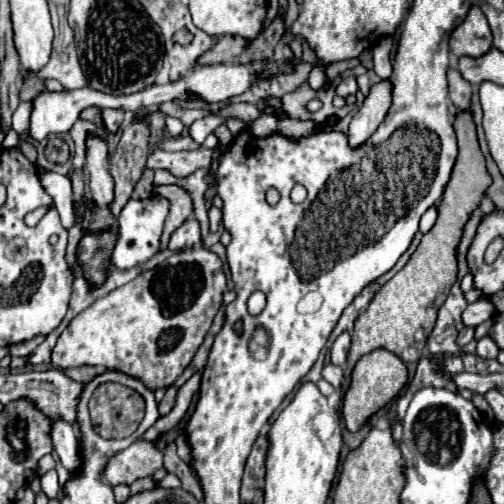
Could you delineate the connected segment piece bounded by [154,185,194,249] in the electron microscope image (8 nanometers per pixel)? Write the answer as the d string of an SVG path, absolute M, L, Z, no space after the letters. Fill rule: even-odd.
M156 185L154 191L160 193L162 197L168 197L168 201L172 201L172 209L168 213L168 221L166 221L164 237L162 237L162 249L166 249L166 243L168 243L168 237L172 235L172 231L176 227L180 227L194 213L192 211L194 203L192 203L190 193L180 185Z

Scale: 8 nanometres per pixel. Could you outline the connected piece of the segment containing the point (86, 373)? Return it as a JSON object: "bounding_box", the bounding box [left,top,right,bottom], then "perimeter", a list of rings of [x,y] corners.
{"bounding_box":[64,365,108,383],"perimeter":[[[84,365],[84,367],[80,367],[80,369],[66,369],[64,373],[68,373],[68,377],[72,377],[72,379],[76,379],[76,381],[84,381],[84,383],[90,383],[92,379],[96,379],[98,375],[102,375],[102,373],[106,373],[108,369],[104,369],[104,367],[88,367],[88,365]]]}

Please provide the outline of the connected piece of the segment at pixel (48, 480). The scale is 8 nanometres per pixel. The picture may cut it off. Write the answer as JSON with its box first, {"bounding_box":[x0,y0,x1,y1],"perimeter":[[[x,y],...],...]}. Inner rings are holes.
{"bounding_box":[42,471,60,499],"perimeter":[[[48,471],[44,477],[42,477],[42,491],[46,493],[48,499],[56,499],[58,493],[60,493],[60,485],[58,485],[58,475],[56,471]]]}

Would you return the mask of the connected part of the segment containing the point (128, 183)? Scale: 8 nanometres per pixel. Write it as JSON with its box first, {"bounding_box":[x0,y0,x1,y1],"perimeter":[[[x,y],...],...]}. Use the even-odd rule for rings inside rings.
{"bounding_box":[108,119,150,217],"perimeter":[[[132,119],[124,127],[118,149],[110,159],[108,171],[114,179],[114,199],[108,207],[114,217],[118,217],[120,209],[130,199],[130,193],[146,167],[146,157],[150,153],[148,137],[150,137],[148,123]]]}

